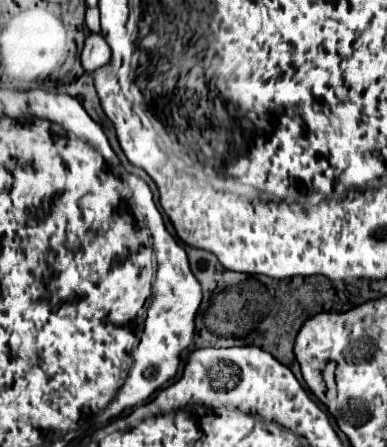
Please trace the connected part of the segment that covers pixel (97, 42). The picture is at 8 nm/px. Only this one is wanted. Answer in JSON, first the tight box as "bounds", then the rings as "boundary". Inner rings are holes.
{"bounds":[81,35,111,73],"boundary":[[[91,35],[87,41],[85,41],[85,47],[83,47],[83,53],[81,53],[81,63],[83,63],[83,69],[87,73],[93,73],[93,69],[97,71],[99,67],[107,65],[111,61],[111,49],[109,45],[105,43],[105,39],[101,35]]]}

